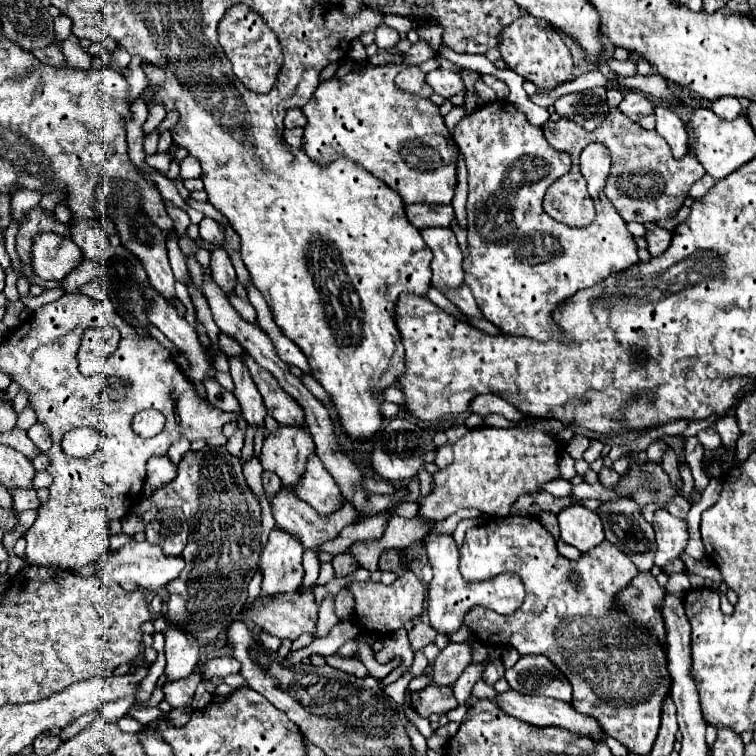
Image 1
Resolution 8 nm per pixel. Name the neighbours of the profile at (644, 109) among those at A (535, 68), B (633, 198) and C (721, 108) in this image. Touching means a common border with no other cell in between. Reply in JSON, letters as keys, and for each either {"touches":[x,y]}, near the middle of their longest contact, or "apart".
{"A":"apart","B":{"touches":[633,120]},"C":"apart"}

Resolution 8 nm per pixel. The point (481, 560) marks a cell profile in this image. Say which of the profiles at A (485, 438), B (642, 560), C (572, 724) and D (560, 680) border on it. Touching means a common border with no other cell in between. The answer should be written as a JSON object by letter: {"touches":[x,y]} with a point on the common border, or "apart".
{"A":{"touches":[498,517]},"B":{"touches":[623,553]},"C":{"touches":[590,716]},"D":{"touches":[557,669]}}

